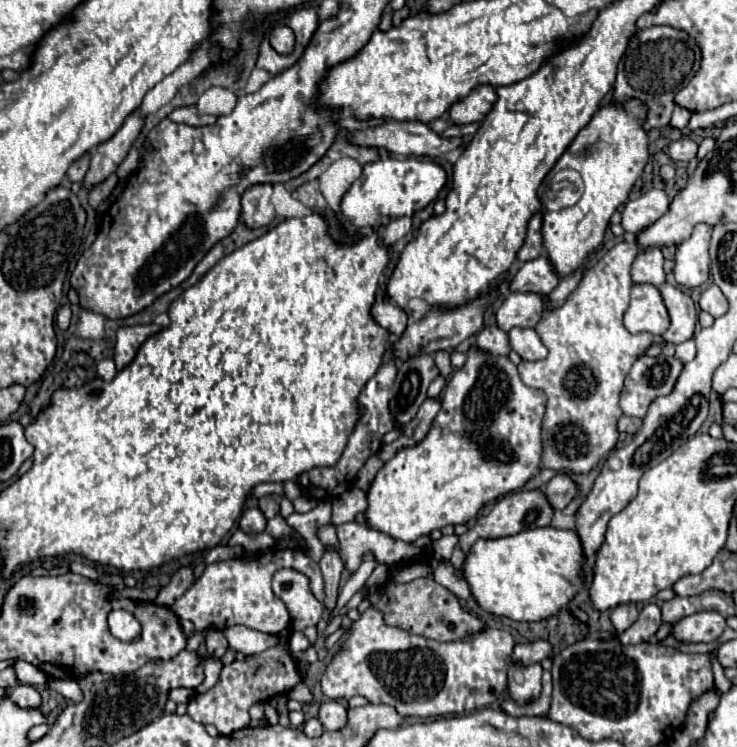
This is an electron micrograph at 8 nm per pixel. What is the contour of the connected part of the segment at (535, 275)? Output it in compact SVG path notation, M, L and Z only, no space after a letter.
M542 251L536 259L526 261L510 281L510 291L534 291L538 295L552 293L560 283L560 275Z

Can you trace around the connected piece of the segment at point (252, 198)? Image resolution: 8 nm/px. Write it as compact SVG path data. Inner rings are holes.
M252 185L242 195L242 219L250 227L270 225L274 219L272 185Z

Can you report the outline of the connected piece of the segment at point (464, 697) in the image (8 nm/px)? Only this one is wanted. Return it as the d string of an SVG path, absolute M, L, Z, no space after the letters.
M366 609L358 621L352 623L346 641L340 651L332 657L322 677L322 691L330 699L350 699L354 695L366 697L370 703L384 703L394 707L402 717L430 717L430 715L448 715L448 713L466 713L476 711L498 701L504 693L508 659L514 649L514 639L508 631L484 629L474 633L468 641L434 641L428 637L412 635L400 627L390 627L384 621L380 609Z

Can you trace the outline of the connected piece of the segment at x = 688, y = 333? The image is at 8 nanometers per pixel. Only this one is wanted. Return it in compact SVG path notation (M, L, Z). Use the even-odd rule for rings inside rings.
M662 283L658 289L662 293L664 305L672 321L668 331L662 333L662 339L674 345L688 341L694 335L694 325L696 325L694 301L690 299L690 295L686 295L684 291L680 291L678 287L670 283Z

